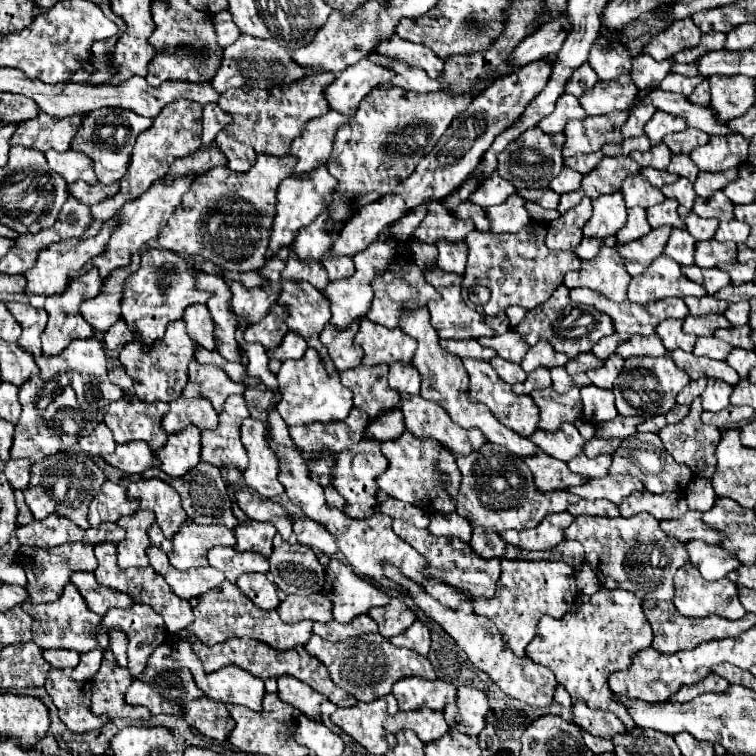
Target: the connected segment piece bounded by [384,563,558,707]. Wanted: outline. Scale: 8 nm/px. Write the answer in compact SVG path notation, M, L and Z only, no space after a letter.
M384 563L384 577L390 579L392 583L400 585L410 597L412 601L430 617L434 619L468 655L468 659L480 669L484 671L506 695L532 705L532 707L548 707L554 701L554 691L558 687L558 683L554 681L554 673L550 673L550 669L546 669L544 665L534 663L528 657L520 657L516 655L506 641L502 639L502 633L498 633L498 627L488 619L488 617L480 617L474 613L472 609L472 601L462 601L456 609L452 607L444 607L442 603L434 601L422 585L414 583L412 579L408 579L406 575L402 575L394 565Z

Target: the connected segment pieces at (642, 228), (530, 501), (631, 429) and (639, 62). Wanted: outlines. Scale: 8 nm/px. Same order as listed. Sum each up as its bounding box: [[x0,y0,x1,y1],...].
[[616,207,650,245],[456,447,568,533],[596,415,638,439],[630,53,670,89]]

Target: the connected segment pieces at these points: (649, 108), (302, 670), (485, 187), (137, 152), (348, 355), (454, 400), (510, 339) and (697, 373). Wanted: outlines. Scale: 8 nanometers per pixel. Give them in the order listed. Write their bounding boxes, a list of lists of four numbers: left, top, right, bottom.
[[622,105,656,137],[172,629,358,707],[468,171,516,207],[120,99,202,201],[322,321,362,371],[398,307,540,457],[478,331,528,363],[670,349,740,385]]

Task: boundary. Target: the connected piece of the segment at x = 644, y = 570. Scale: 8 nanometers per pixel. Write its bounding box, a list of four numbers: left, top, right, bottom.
[566,513,688,599]

